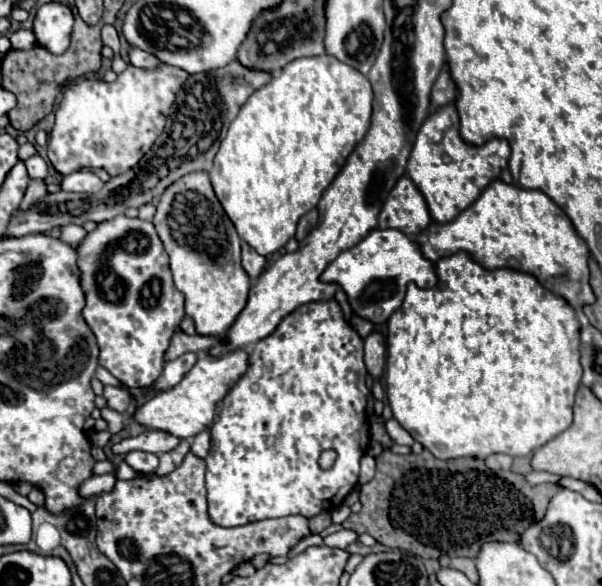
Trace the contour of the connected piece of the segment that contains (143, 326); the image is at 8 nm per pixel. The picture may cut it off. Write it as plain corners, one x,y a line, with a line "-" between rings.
117,215
111,221
103,221
95,231
87,233
83,243
79,243
79,269
81,281
87,295
87,305
83,317
93,329
101,355
99,365
111,371
121,383
129,387
149,387
155,383
159,371
163,369
163,355
169,347
169,341
185,317
183,295
173,285
173,275
169,267
167,253
163,243
159,243
153,223
141,219
129,219

